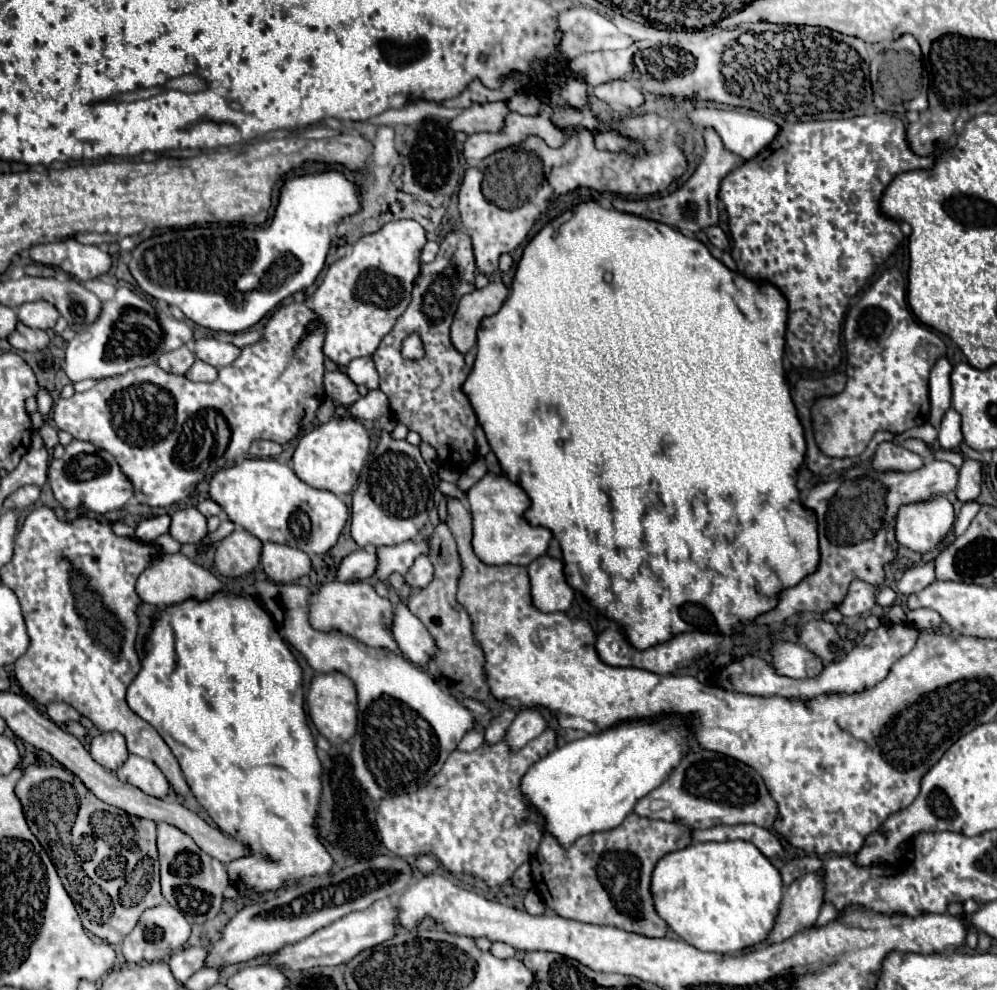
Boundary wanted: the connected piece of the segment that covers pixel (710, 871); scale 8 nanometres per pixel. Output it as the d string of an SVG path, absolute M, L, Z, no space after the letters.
M746 840L690 842L686 848L670 852L658 860L652 872L650 892L658 916L684 942L702 952L736 954L746 946L762 942L774 926L774 918L778 914L778 904L782 898L782 878L780 872L770 864L770 860Z

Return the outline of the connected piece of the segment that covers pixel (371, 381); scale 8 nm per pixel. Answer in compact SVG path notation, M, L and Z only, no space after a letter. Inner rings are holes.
M356 358L356 360L352 360L348 364L348 376L350 376L350 380L354 384L364 384L370 390L378 388L376 368L374 368L372 358Z

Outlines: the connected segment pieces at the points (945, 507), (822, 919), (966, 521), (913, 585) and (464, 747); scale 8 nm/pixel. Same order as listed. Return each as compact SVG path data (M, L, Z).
M936 496L926 504L908 504L900 508L896 518L896 538L914 552L938 550L952 530L954 510L944 496Z
M825 902L820 910L820 915L815 923L816 927L826 926L837 918L837 912L830 902Z
M966 502L962 508L960 508L960 514L956 518L956 524L954 524L954 536L960 536L962 532L966 532L966 528L970 526L972 518L976 516L976 512L980 510L980 504L978 502Z
M926 562L922 566L916 566L916 568L910 568L904 572L902 580L898 582L898 590L906 596L914 594L914 592L920 592L924 590L926 586L930 586L932 582L936 580L934 576L934 562Z
M472 730L472 732L468 732L468 734L462 738L462 742L458 744L458 750L462 750L462 752L474 752L474 750L478 750L482 744L484 744L484 734L482 734L480 730Z

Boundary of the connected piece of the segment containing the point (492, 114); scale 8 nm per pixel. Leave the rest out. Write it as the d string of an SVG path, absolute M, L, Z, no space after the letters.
M504 100L472 104L470 108L462 110L462 114L450 122L450 128L454 128L454 132L460 130L466 134L500 132L504 128L508 112L510 112L510 108L508 108L508 102L504 102Z

